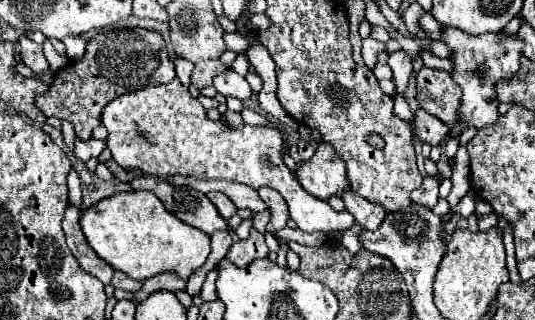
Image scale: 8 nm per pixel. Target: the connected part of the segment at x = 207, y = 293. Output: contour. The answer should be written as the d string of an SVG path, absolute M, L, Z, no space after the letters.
M212 270L212 272L206 276L206 282L204 282L204 286L202 286L200 296L202 296L204 302L216 300L216 286L214 286L214 282L216 282L216 270Z

